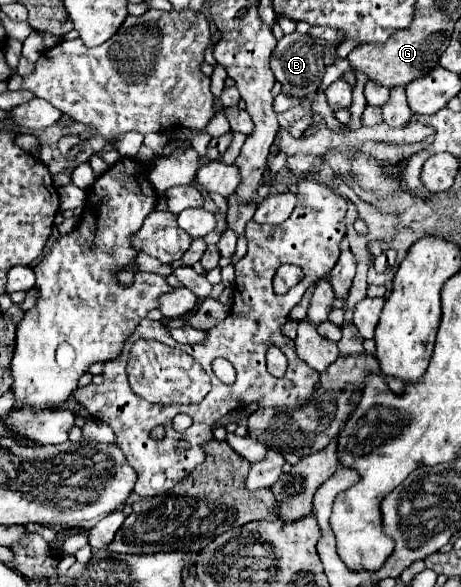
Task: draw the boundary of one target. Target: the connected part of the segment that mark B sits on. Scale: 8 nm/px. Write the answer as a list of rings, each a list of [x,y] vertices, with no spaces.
[[[299,32],[285,34],[281,40],[277,40],[277,48],[273,50],[271,70],[285,94],[293,98],[307,98],[319,90],[325,74],[323,46],[317,40],[313,40],[309,34],[299,34]]]

